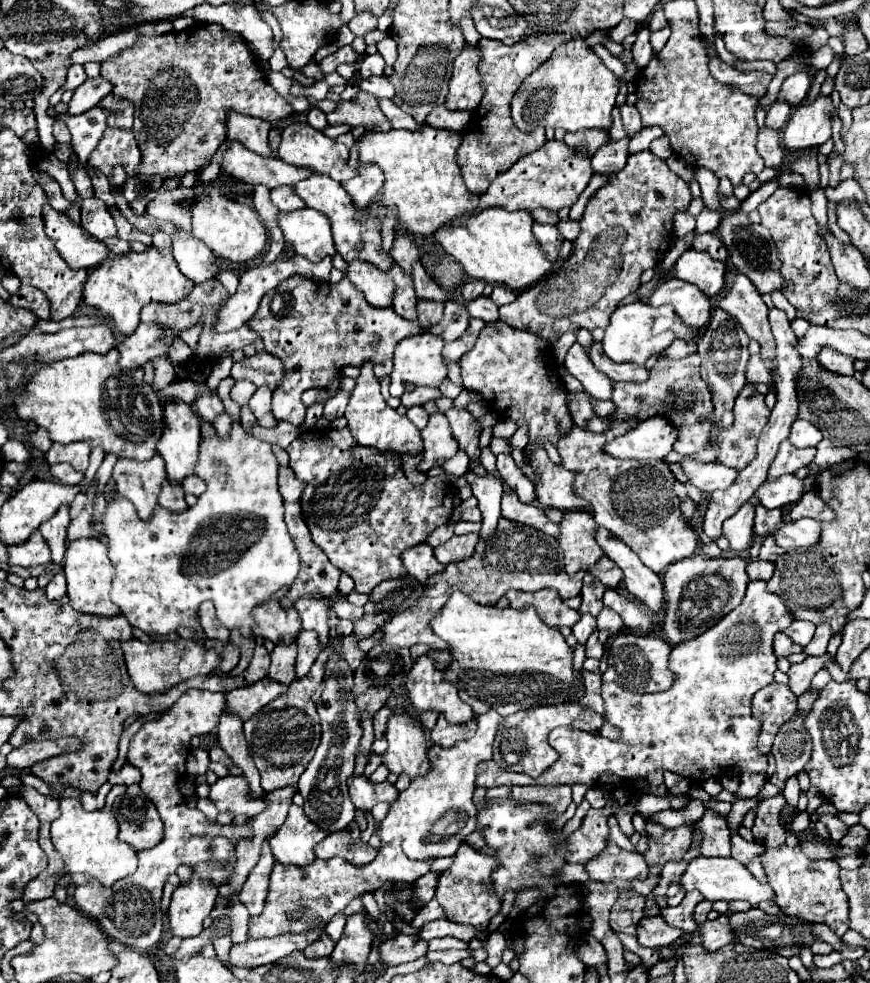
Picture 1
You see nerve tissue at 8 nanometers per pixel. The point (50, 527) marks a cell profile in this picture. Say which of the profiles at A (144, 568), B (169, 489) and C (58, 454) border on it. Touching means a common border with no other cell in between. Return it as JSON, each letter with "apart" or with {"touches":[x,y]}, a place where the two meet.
{"A":"apart","B":"apart","C":"apart"}

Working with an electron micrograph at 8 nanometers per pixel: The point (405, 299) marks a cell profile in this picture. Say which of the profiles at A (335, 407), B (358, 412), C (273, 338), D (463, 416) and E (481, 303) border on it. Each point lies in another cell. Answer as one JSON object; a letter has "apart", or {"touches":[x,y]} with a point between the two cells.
{"A":"apart","B":"apart","C":{"touches":[402,316]},"D":"apart","E":"apart"}

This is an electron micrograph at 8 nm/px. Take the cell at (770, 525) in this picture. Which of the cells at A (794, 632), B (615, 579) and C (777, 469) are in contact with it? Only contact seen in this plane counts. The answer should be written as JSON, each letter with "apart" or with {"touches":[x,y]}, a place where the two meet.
{"A":"apart","B":"apart","C":"apart"}

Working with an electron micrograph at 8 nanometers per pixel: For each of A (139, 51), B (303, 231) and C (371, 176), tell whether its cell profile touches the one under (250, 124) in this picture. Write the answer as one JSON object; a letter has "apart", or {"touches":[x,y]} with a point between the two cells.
{"A":{"touches":[243,114]},"B":"apart","C":"apart"}

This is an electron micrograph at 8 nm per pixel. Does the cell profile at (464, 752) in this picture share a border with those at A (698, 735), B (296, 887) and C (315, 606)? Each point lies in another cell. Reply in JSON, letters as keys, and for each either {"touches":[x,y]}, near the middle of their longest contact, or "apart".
{"A":{"touches":[476,767]},"B":{"touches":[404,851]},"C":"apart"}

